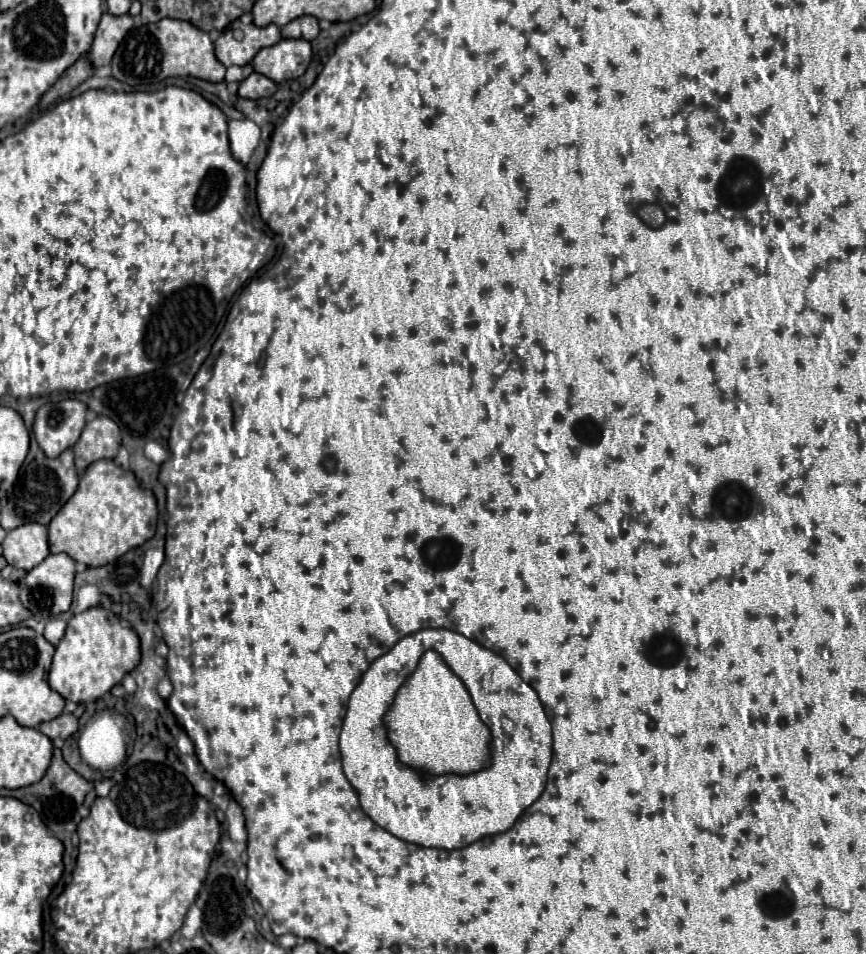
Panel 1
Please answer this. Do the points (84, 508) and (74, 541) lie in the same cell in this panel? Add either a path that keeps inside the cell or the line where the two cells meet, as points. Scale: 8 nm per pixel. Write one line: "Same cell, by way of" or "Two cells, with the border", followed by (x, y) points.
Same cell, by way of (78, 525)

